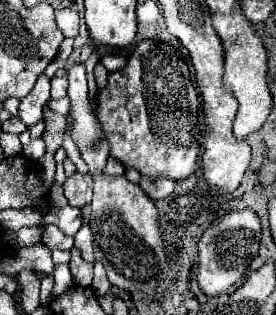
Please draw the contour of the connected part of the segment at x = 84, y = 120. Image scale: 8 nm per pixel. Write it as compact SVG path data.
M76 65L68 73L68 81L70 81L68 85L70 137L80 149L80 155L86 161L92 175L104 169L108 161L108 153L110 153L110 143L106 143L106 135L90 107L84 65Z

